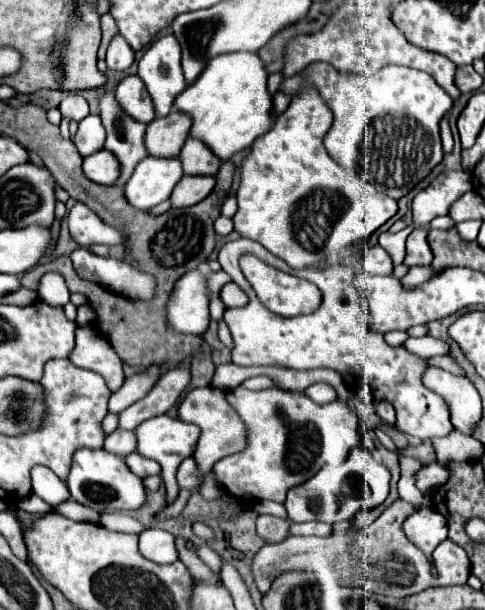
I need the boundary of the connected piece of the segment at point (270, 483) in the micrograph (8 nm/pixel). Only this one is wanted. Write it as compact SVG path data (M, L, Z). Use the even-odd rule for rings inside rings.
M237 387L227 393L229 403L237 409L247 425L247 447L235 455L223 457L215 463L215 473L227 493L245 499L285 501L285 493L311 479L323 465L323 441L339 441L339 461L345 461L355 445L361 445L359 417L343 401L319 405L307 395L297 395L277 387L263 391L249 391Z

